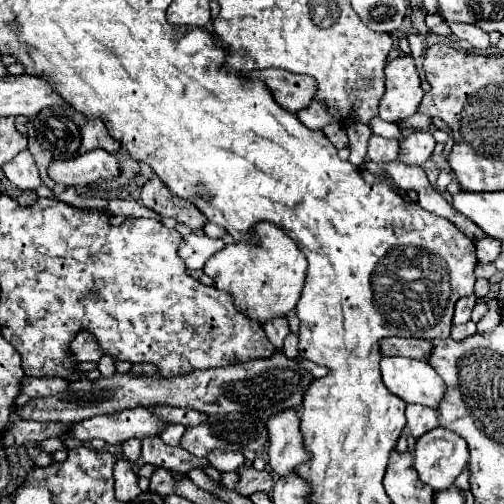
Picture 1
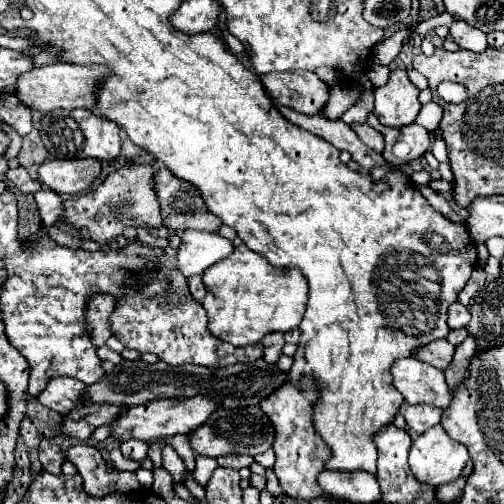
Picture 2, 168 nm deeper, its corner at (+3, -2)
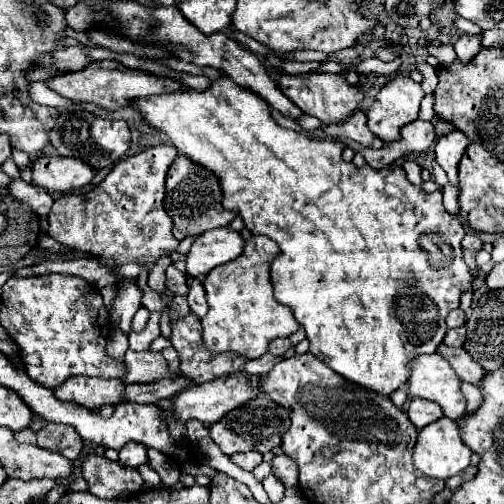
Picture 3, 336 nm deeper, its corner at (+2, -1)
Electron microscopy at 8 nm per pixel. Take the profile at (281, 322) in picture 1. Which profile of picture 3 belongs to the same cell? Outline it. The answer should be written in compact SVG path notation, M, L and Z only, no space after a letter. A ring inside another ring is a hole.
M274 338L274 340L270 342L268 352L270 352L270 354L274 354L274 356L284 356L290 348L292 348L292 344L290 344L290 340L288 340L288 338Z

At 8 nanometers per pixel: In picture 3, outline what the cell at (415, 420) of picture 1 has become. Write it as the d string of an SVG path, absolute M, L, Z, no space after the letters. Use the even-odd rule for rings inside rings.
M416 398L416 400L412 400L412 402L410 402L410 406L408 406L406 414L408 414L410 422L412 422L418 430L422 430L424 426L428 426L428 424L436 422L436 420L442 416L442 410L440 410L440 406L438 406L436 402Z

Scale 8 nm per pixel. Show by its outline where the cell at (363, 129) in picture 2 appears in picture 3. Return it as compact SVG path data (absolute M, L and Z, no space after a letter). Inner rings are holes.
M360 110L356 114L350 114L348 120L342 124L330 124L328 128L324 128L324 132L334 138L350 138L350 140L354 140L362 146L368 146L368 148L382 148L384 146L384 142L380 142L380 138L376 138L368 130L366 114Z

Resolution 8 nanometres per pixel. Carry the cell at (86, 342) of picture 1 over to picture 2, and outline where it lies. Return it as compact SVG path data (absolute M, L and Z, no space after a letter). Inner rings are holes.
M101 293L95 295L89 303L87 303L87 329L91 333L91 341L101 347L105 345L105 341L111 337L111 311L115 311L115 295L111 293Z

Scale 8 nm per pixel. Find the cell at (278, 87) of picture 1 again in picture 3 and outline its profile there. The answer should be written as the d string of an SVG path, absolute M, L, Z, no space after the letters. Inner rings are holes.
M282 74L278 78L278 88L286 98L290 98L304 114L316 116L322 122L334 124L334 122L344 122L344 118L358 108L362 102L362 92L360 88L348 84L340 74Z

